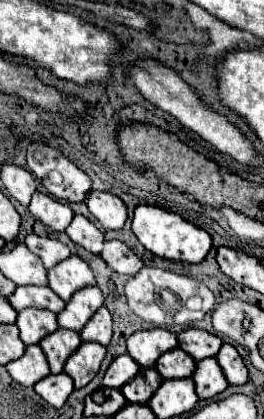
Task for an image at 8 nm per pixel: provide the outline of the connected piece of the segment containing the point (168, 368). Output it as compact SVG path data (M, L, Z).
M173 348L161 354L155 368L163 378L189 378L195 370L195 360L181 348Z

